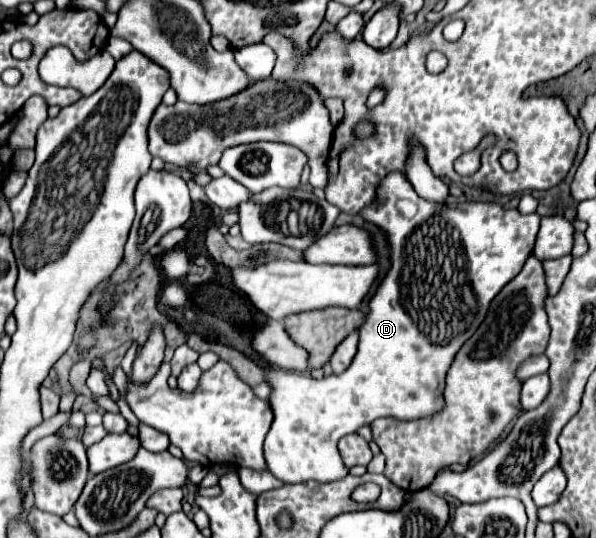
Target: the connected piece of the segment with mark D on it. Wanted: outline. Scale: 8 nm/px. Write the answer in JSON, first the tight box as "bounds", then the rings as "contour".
{"bounds":[265,172,539,484],"contour":[[[399,172],[383,178],[377,198],[379,202],[363,210],[361,216],[389,234],[393,266],[369,302],[365,324],[359,328],[359,354],[343,374],[331,374],[321,380],[279,368],[265,372],[267,382],[273,386],[269,402],[275,414],[265,438],[265,460],[269,472],[289,484],[307,480],[335,482],[345,478],[349,468],[339,456],[337,442],[345,434],[371,424],[375,418],[415,420],[443,410],[445,398],[439,382],[445,384],[455,354],[481,326],[491,300],[519,274],[527,256],[531,256],[539,230],[539,214],[521,214],[519,210],[505,210],[491,202],[465,202],[461,210],[453,204],[445,204],[443,208],[441,204],[427,202],[417,196],[409,180]]]}

